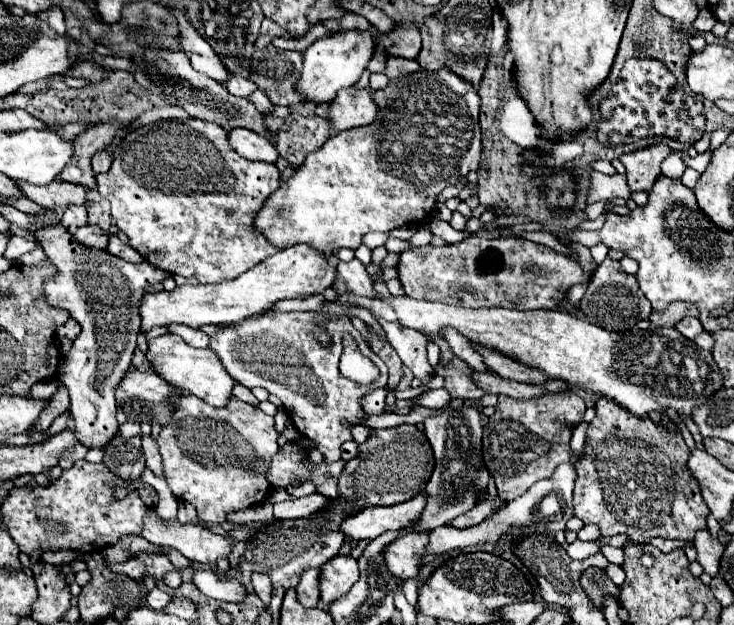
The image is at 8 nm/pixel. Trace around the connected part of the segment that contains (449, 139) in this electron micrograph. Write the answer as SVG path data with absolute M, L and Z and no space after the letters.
M417 71L413 75L407 75L407 77L399 77L399 79L393 79L385 89L381 91L373 91L373 101L377 103L379 107L379 113L375 117L375 121L371 125L365 125L365 127L355 127L355 129L347 129L347 131L341 131L333 137L329 137L325 141L323 147L319 147L317 151L313 151L311 155L307 155L307 161L293 173L293 177L287 181L285 187L277 189L263 205L263 209L259 211L259 215L255 217L255 229L259 233L265 235L265 239L281 249L281 247L291 247L291 245L297 245L297 243L305 243L309 245L313 251L317 251L319 255L323 257L333 257L341 247L349 247L349 249L357 249L361 245L361 237L365 233L371 233L371 231L381 231L381 233L387 233L391 229L397 229L397 227L403 227L403 225L415 225L415 223L423 223L431 217L433 209L435 209L435 203L437 203L437 195L457 183L459 177L465 177L469 171L477 171L479 169L479 157L481 157L481 127L479 127L479 95L477 91L473 89L471 83L465 83L463 79L459 79L455 73L451 71Z

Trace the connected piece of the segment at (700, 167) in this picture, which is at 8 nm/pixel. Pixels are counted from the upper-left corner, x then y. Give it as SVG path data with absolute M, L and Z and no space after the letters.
M707 150L706 152L698 154L696 157L692 158L687 153L681 151L681 157L687 167L691 167L702 174L711 160L712 153Z

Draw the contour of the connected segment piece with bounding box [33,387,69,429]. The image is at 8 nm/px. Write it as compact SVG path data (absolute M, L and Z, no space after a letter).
M61 387L61 389L51 397L49 405L43 409L43 413L41 413L41 417L39 417L39 421L37 421L37 425L35 425L33 429L47 429L47 427L53 423L53 419L59 417L59 415L65 413L65 411L69 411L69 393L67 393L65 387Z

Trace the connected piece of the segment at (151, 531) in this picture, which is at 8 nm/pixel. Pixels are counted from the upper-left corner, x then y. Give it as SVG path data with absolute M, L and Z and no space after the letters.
M149 511L145 515L145 529L143 529L143 537L149 539L155 545L163 545L163 547L175 547L177 551L181 551L187 559L195 561L195 563L203 563L203 565L215 565L219 557L229 557L229 553L233 551L233 547L239 541L247 541L251 539L251 535L255 535L255 531L259 531L257 527L239 527L239 529L231 529L227 535L215 535L209 529L205 529L203 525L183 525L179 521L161 521L157 517L155 511Z

